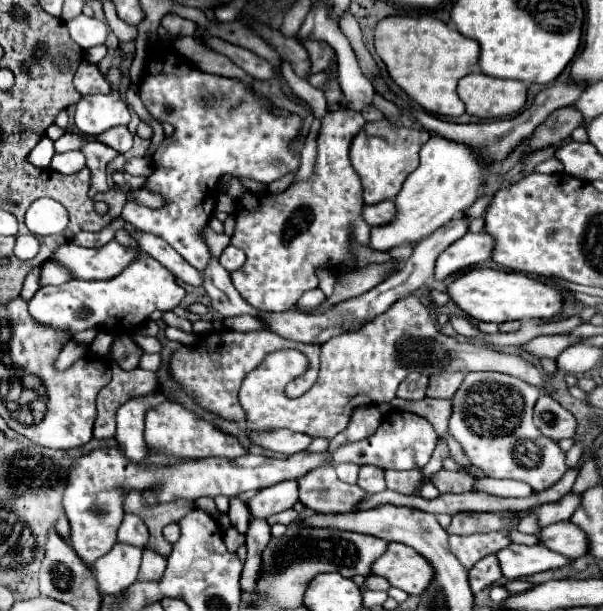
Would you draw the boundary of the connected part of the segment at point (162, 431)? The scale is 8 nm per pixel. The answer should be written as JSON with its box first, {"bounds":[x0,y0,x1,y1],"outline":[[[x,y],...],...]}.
{"bounds":[145,403,247,459],"outline":[[[165,403],[151,407],[145,415],[145,441],[149,447],[155,447],[155,451],[179,459],[209,459],[209,457],[237,459],[239,455],[247,455],[247,449],[241,447],[235,435],[221,431],[219,427],[215,427],[215,423],[195,415],[183,405]]]}

